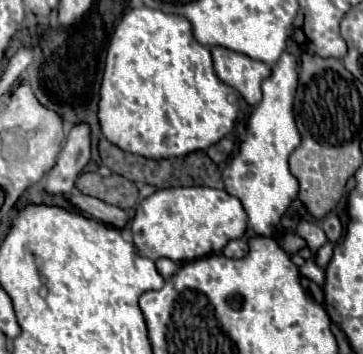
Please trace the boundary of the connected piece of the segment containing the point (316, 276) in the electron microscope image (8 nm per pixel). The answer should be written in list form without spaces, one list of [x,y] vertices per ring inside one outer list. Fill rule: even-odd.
[[[310,258],[310,260],[306,260],[302,266],[300,266],[300,274],[304,276],[304,278],[308,278],[308,280],[312,280],[312,282],[316,282],[318,286],[322,286],[324,284],[324,268],[320,268],[320,266],[316,266],[316,262],[314,262],[314,258]]]

